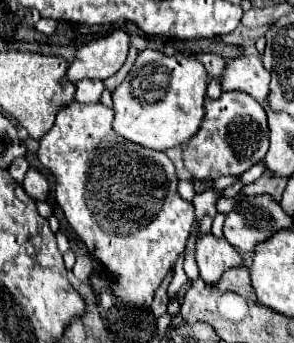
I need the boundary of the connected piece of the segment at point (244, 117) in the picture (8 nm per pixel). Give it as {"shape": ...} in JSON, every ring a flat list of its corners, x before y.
{"shape":[[227,91,221,93,221,97,217,99,205,99,205,119,201,123,201,129,183,145,183,163,193,177,213,181,223,175,241,175,255,163,261,163,267,153,267,147,269,147,269,129,265,109,243,91]]}

